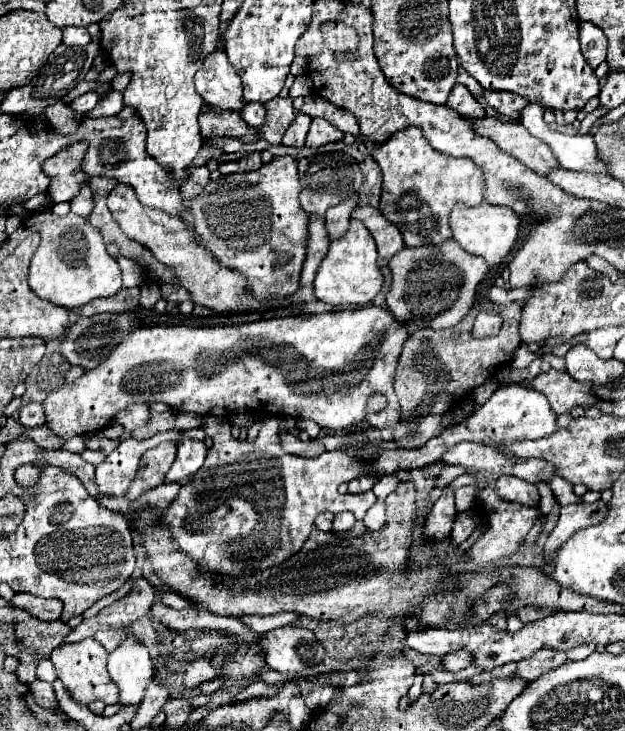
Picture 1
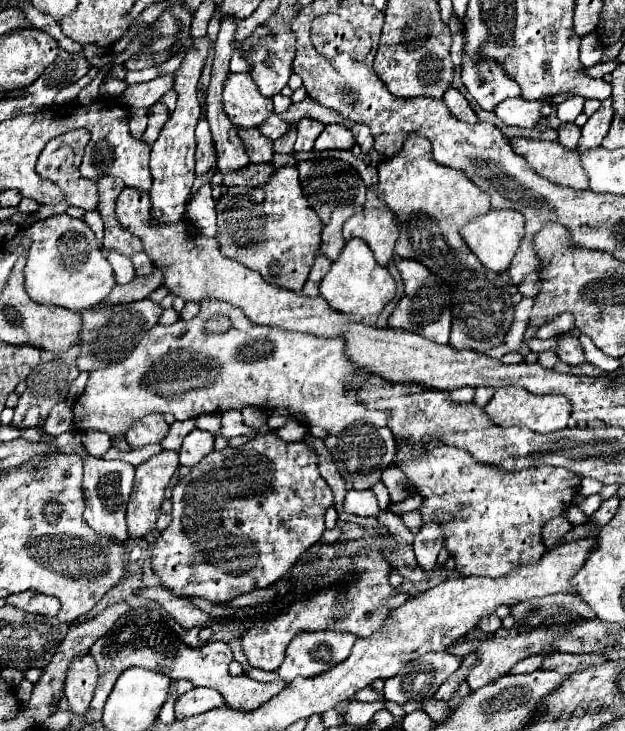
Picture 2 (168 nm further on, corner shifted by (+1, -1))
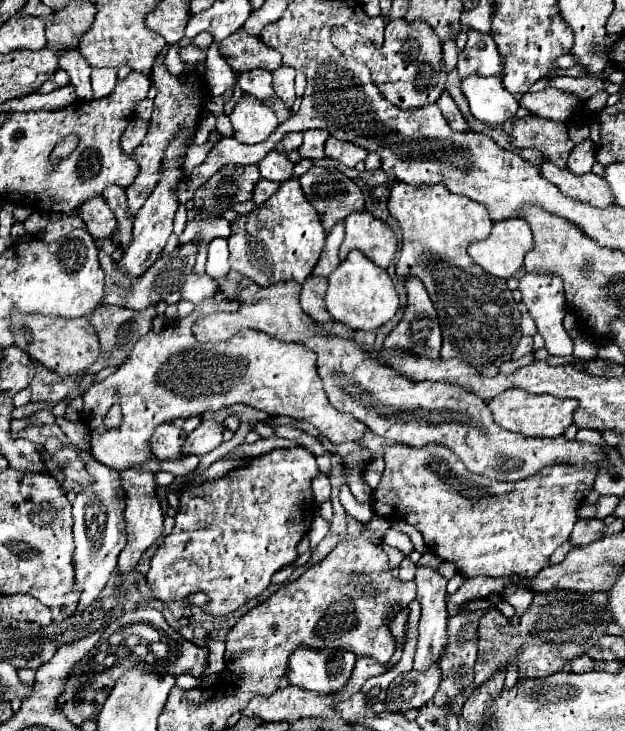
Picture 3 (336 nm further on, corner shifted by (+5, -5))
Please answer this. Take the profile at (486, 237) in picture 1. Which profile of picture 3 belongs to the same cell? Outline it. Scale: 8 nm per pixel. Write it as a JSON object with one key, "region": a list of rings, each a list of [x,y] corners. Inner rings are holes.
{"region":[[[523,218],[499,220],[493,224],[489,238],[469,246],[469,256],[489,274],[511,278],[523,268],[523,256],[531,250],[531,228]]]}

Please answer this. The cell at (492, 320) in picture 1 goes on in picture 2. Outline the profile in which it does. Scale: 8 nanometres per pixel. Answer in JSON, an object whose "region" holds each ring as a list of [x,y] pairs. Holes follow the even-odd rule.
{"region":[[[409,134],[401,154],[379,164],[377,194],[401,220],[401,236],[395,244],[395,254],[399,258],[421,262],[457,296],[449,344],[453,348],[469,348],[475,352],[489,352],[499,346],[513,324],[511,286],[503,274],[487,270],[459,234],[461,226],[491,210],[489,194],[477,190],[465,174],[433,162],[429,140],[421,134]],[[483,290],[485,298],[471,296]]]}

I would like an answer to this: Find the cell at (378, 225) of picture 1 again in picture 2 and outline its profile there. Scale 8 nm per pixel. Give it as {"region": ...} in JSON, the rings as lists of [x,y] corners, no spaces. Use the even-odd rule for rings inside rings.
{"region":[[[361,208],[345,222],[343,238],[361,238],[373,250],[375,260],[381,266],[387,266],[399,238],[399,220],[391,210]]]}

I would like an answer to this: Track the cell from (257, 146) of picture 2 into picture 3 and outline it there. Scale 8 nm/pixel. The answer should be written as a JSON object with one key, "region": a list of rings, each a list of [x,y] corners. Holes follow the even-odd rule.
{"region":[[[271,150],[259,164],[259,172],[263,178],[267,180],[275,180],[275,182],[283,182],[287,178],[291,178],[291,170],[293,164],[287,160],[285,154],[279,154],[277,150]]]}

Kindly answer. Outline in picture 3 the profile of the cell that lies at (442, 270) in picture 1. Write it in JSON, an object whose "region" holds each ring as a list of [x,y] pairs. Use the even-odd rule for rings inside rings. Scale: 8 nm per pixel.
{"region":[[[405,278],[405,288],[407,288],[407,306],[403,312],[401,322],[389,332],[389,336],[385,338],[383,346],[385,348],[399,348],[399,350],[407,350],[419,356],[429,356],[429,358],[437,358],[439,350],[441,350],[441,326],[439,326],[439,318],[435,312],[435,306],[425,290],[425,286],[421,284],[421,280],[417,278]]]}

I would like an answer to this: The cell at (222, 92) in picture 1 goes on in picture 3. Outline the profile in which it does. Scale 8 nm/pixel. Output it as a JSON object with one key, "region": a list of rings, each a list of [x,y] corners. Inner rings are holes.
{"region":[[[243,94],[237,100],[229,120],[233,126],[233,138],[243,144],[263,142],[279,126],[275,112],[251,94]]]}

